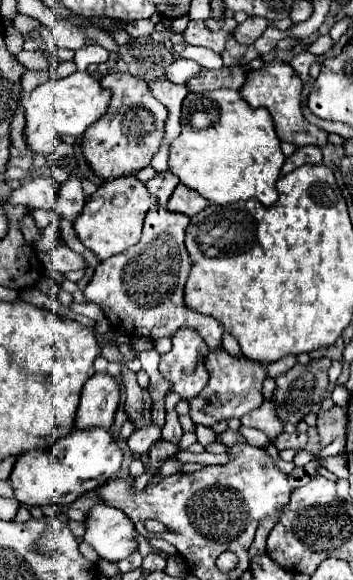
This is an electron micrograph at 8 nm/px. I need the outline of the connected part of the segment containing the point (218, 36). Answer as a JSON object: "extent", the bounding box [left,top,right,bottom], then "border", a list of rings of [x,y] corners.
{"extent":[182,19,238,53],"border":[[[214,19],[190,21],[182,35],[184,35],[186,43],[190,43],[190,45],[208,47],[208,49],[214,49],[216,53],[222,53],[226,37],[236,29],[236,25],[238,25],[236,19],[226,19],[226,21],[214,21]]]}

